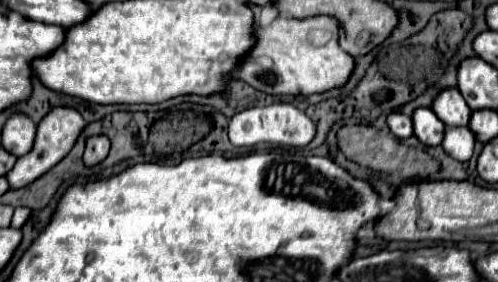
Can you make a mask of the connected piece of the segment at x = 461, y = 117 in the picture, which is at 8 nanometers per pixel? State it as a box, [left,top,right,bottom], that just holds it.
[431,87,471,127]

